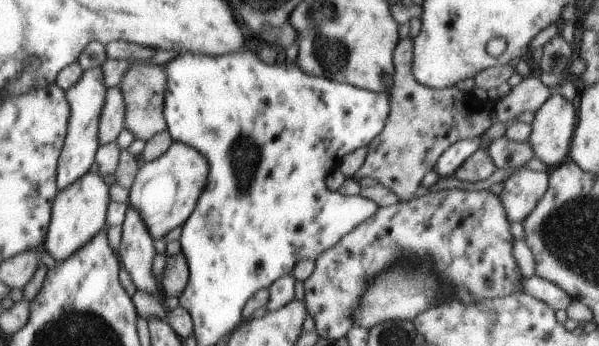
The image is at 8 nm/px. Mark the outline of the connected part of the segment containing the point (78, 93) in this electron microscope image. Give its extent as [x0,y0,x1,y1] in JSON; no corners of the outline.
[56,66,107,191]

